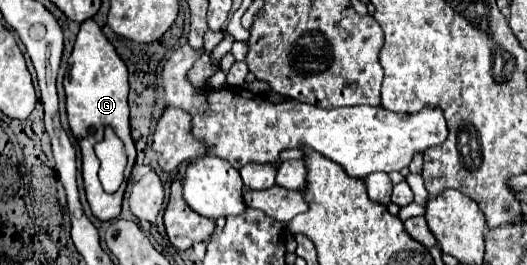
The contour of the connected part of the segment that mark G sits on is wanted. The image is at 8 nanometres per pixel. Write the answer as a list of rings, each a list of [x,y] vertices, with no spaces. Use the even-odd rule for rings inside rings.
[[[86,20],[80,26],[74,52],[68,60],[68,72],[64,76],[64,90],[66,90],[66,112],[70,130],[74,138],[80,144],[82,152],[82,178],[84,178],[84,190],[90,204],[92,214],[108,222],[120,214],[124,186],[116,194],[106,194],[100,180],[98,180],[98,158],[94,156],[94,144],[102,140],[104,126],[112,126],[116,136],[124,142],[130,166],[136,160],[136,146],[130,136],[130,122],[128,122],[128,70],[122,58],[116,54],[114,46],[108,42],[108,38],[102,34],[100,26],[94,20]]]

